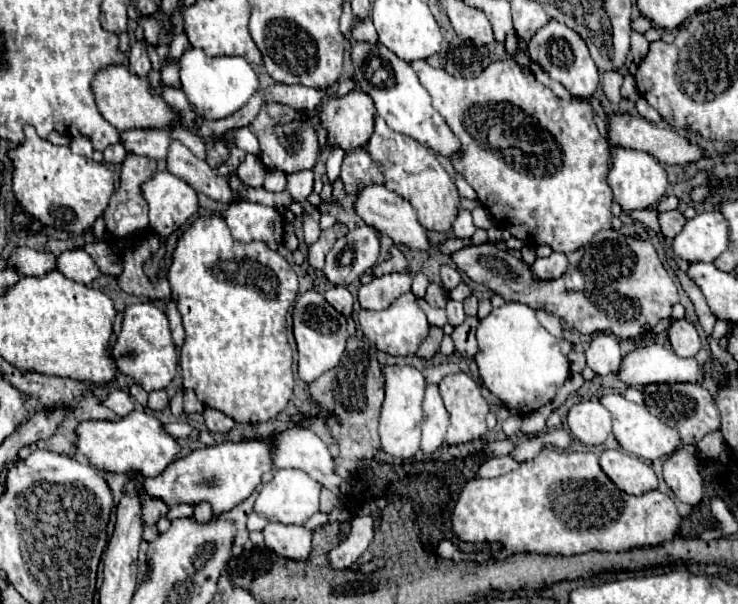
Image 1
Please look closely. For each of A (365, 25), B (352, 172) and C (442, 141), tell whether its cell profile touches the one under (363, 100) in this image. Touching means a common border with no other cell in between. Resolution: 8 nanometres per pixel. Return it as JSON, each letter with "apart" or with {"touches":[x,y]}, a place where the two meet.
{"A":"apart","B":{"touches":[354,148]},"C":{"touches":[370,97]}}

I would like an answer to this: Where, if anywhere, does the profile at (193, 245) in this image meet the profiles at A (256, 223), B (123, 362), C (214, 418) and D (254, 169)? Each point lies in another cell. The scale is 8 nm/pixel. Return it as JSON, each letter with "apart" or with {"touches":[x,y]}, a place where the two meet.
{"A":{"touches":[247,241]},"B":{"touches":[178,356]},"C":{"touches":[223,413]},"D":"apart"}

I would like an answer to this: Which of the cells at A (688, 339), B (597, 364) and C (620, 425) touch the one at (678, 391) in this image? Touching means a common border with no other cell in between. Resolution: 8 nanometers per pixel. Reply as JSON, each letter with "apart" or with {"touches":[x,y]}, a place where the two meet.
{"A":"apart","B":"apart","C":{"touches":[665,422]}}

